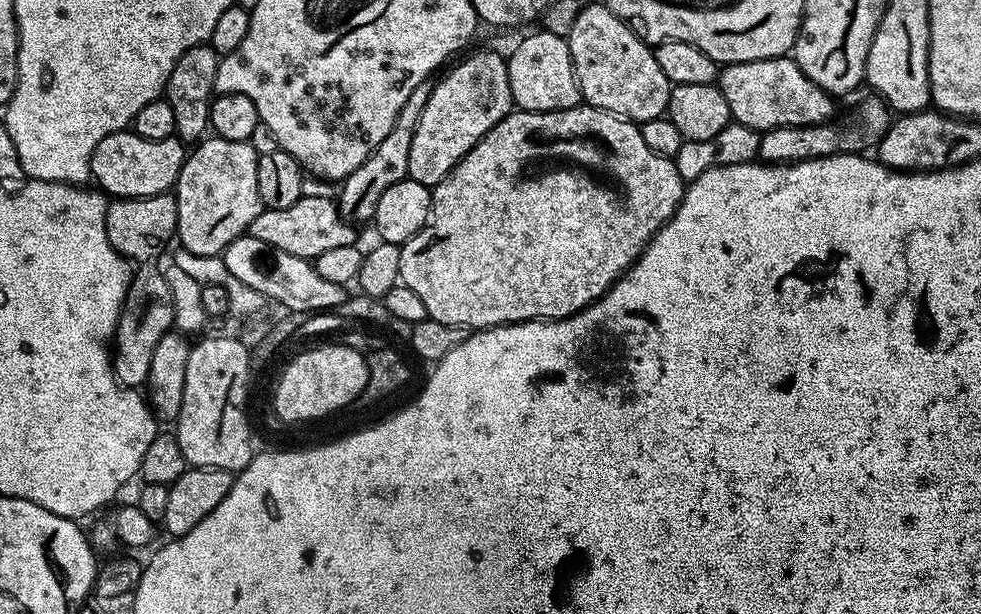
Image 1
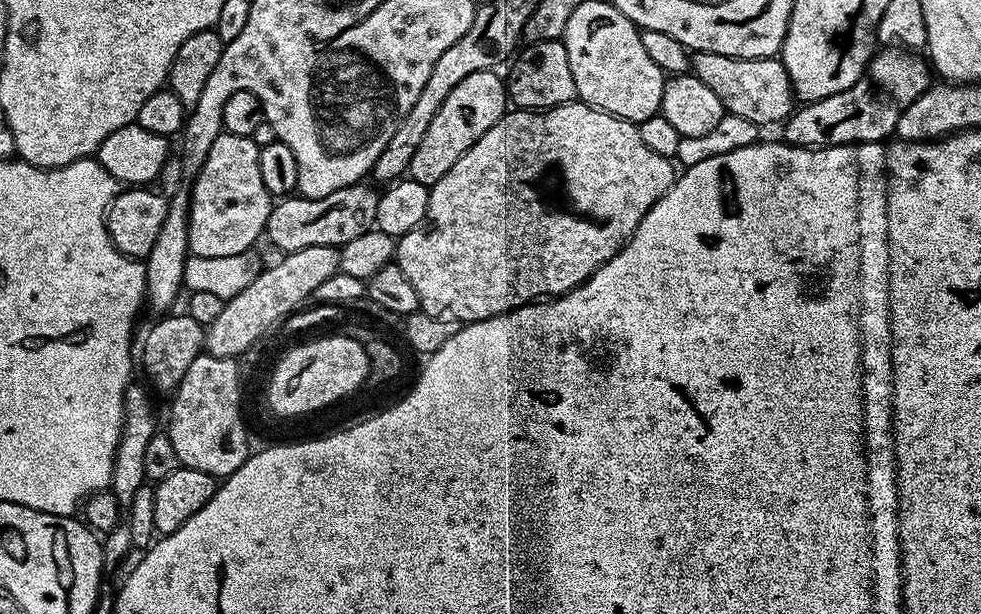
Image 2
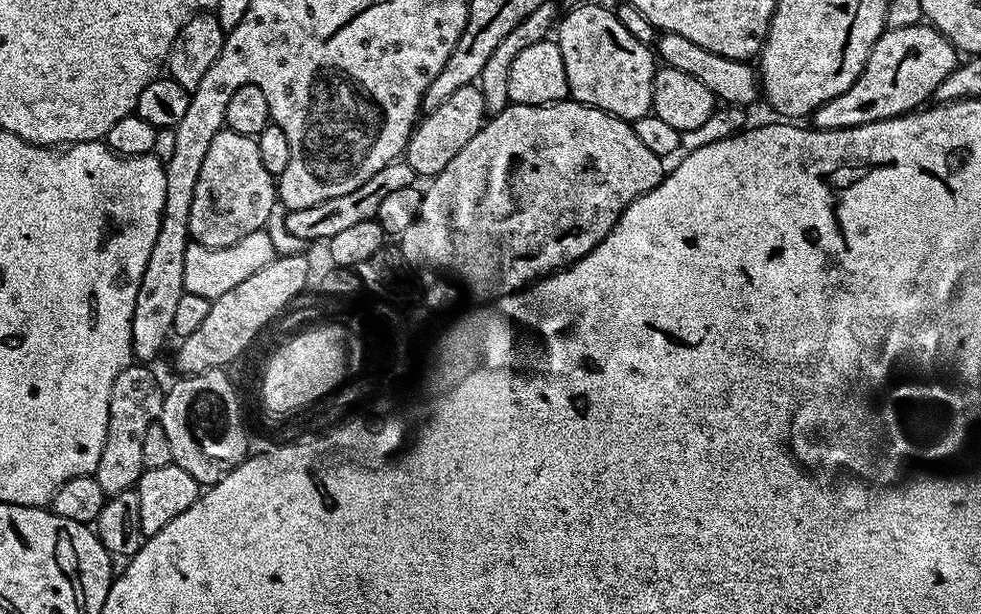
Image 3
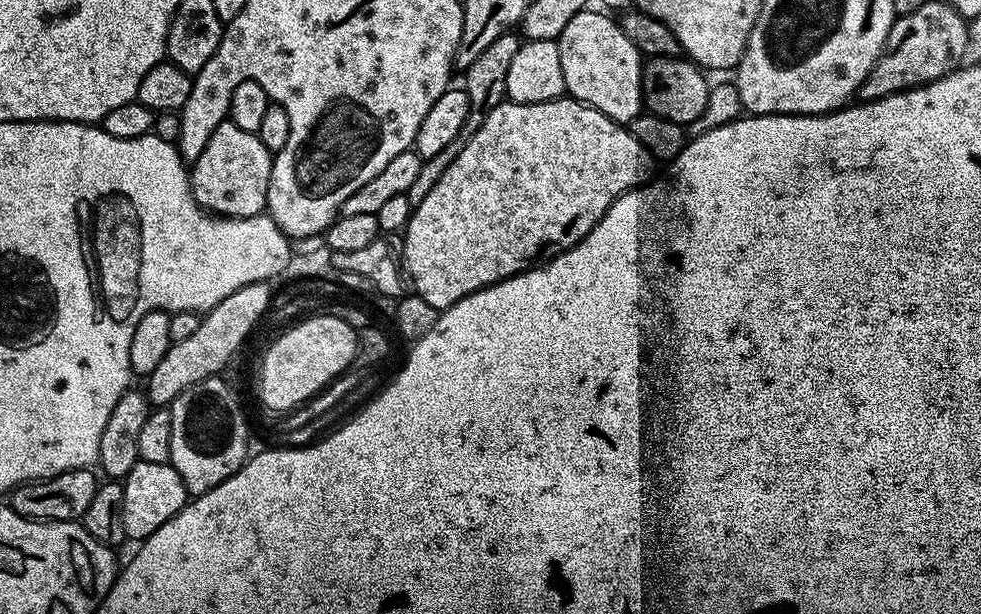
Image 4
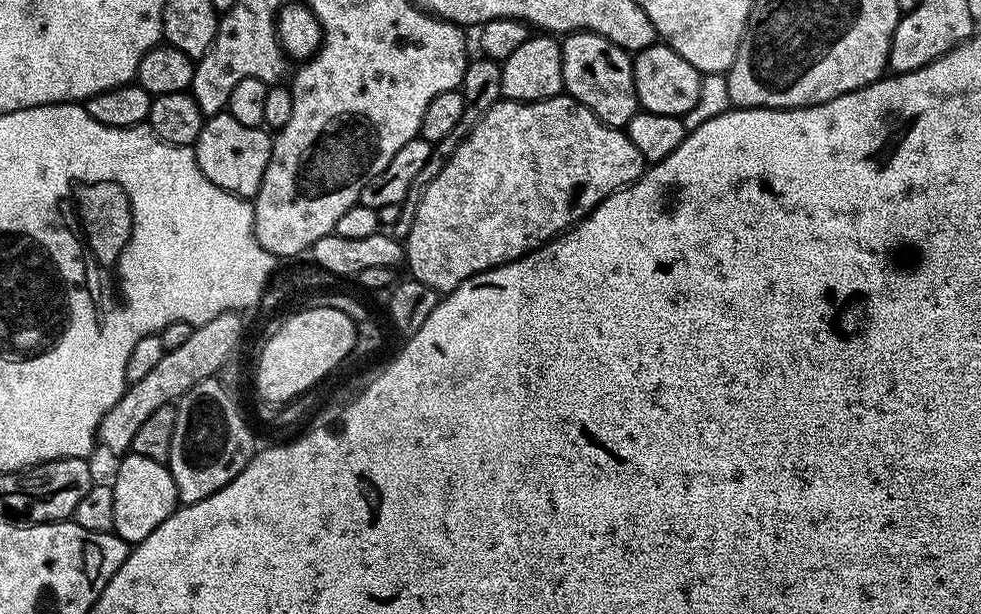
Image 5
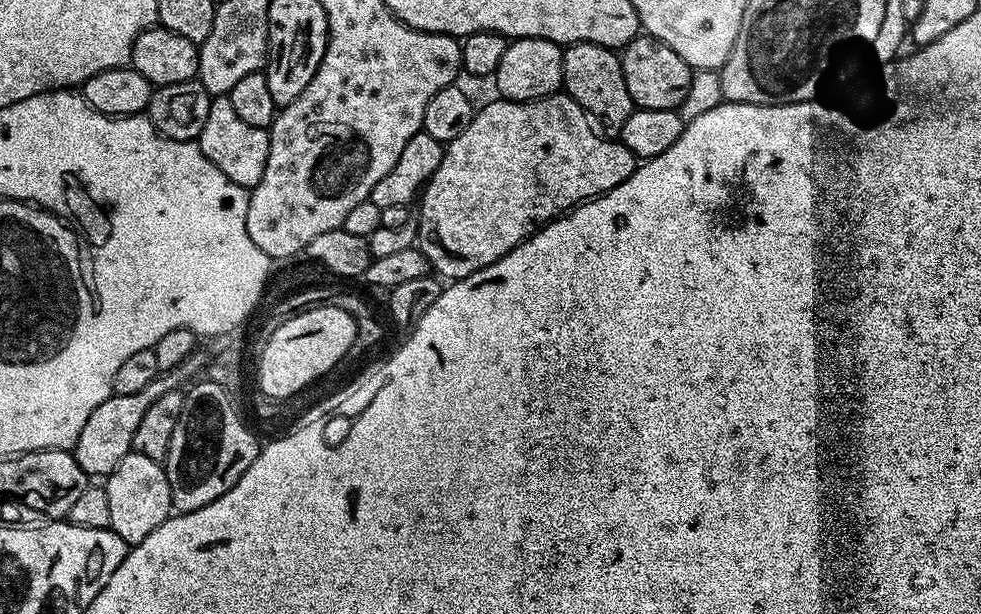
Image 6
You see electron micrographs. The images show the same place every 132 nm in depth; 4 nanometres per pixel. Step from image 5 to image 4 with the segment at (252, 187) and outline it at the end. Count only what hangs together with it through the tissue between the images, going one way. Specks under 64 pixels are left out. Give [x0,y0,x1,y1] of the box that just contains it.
[191,118,273,218]

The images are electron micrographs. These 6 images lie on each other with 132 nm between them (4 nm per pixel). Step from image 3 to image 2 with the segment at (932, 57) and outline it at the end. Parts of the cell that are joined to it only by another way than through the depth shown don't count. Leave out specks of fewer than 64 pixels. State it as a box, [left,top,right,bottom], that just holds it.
[783,46,930,148]

